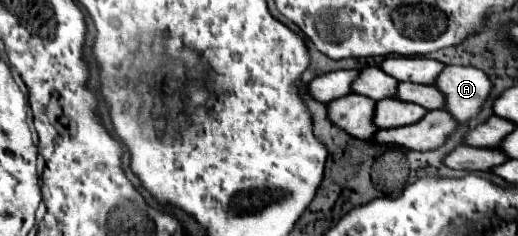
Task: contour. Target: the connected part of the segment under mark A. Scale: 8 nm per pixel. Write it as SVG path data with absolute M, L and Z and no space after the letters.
M446 66L436 86L446 94L446 110L458 122L476 118L494 88L490 76L474 66Z

